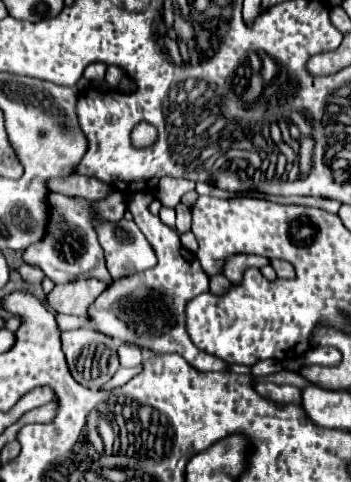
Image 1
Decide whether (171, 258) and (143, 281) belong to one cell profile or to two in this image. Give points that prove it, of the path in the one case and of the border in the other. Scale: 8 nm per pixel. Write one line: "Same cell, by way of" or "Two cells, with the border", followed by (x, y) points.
Same cell, by way of (165, 269), (161, 280)

